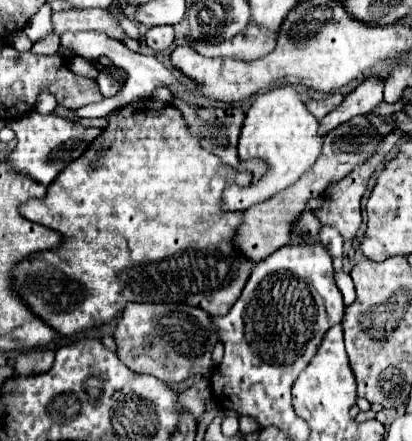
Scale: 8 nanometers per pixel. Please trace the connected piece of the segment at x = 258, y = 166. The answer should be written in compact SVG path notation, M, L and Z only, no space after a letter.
M174 100L172 102L186 118L186 124L188 128L192 130L192 134L200 136L202 138L202 146L206 150L210 150L212 154L220 156L220 160L224 164L230 164L232 168L238 168L238 170L250 170L254 174L254 182L264 176L264 170L268 170L268 164L264 164L264 160L248 160L248 162L240 162L238 160L238 136L240 136L240 128L242 128L242 122L244 122L244 112L240 108L214 108L214 106L208 106L208 108L194 108L194 106L188 106L188 104L182 104L180 100Z

